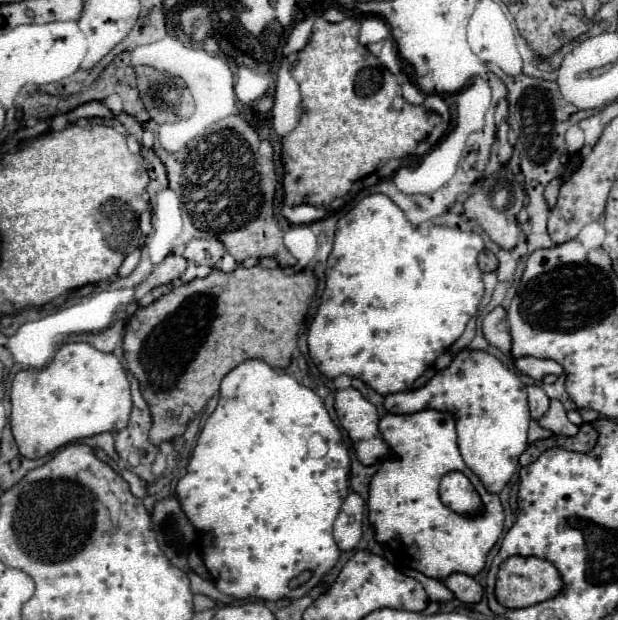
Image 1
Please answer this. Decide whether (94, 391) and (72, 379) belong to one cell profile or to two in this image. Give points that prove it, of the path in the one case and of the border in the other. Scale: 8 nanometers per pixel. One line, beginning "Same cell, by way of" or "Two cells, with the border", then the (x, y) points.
Same cell, by way of (83, 385)

